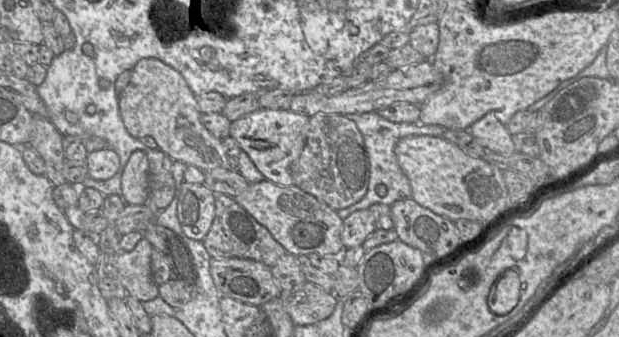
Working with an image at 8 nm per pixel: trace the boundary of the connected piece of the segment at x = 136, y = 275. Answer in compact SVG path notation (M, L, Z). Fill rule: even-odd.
M142 238L132 251L122 252L117 259L119 279L128 296L133 296L141 302L159 296L159 288L151 272L152 250L152 244Z

